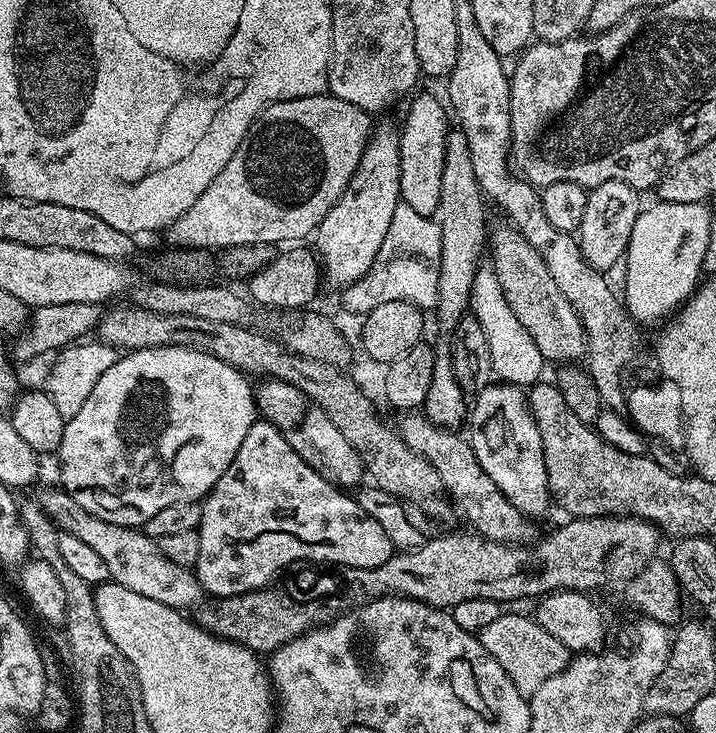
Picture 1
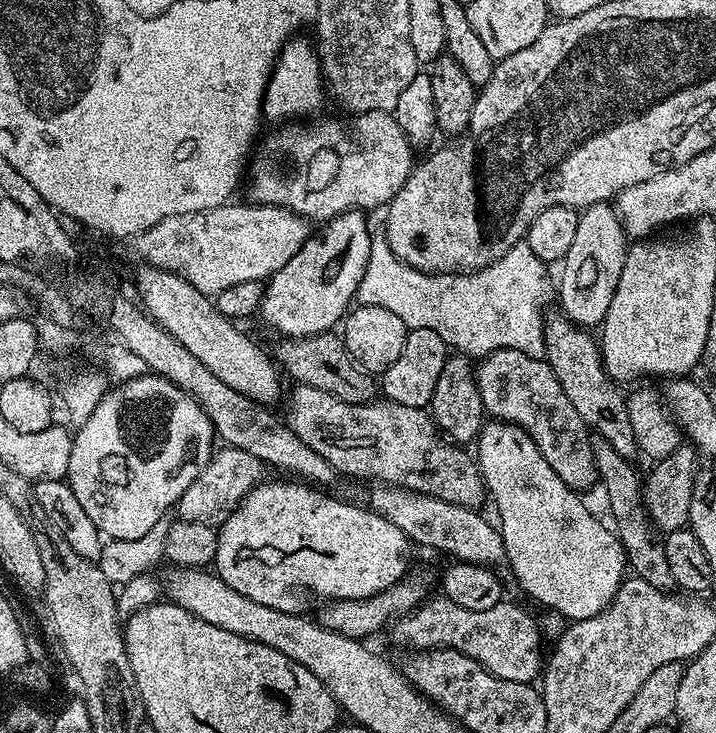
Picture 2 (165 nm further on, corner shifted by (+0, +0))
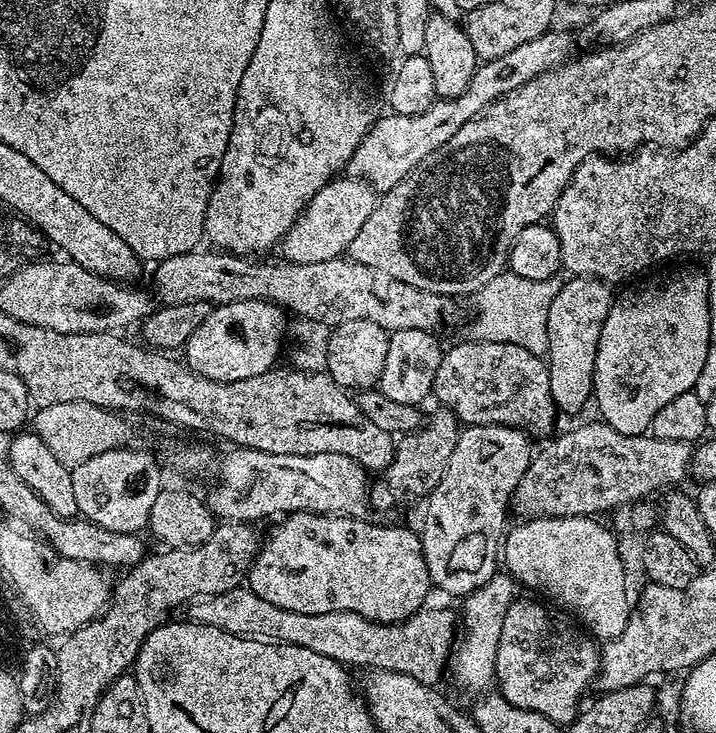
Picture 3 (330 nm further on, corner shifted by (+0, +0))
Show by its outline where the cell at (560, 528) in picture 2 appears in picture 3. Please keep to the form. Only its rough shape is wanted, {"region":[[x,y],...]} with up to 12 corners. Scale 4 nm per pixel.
{"region":[[591,516],[509,531],[513,580],[597,641],[634,611],[620,548]]}

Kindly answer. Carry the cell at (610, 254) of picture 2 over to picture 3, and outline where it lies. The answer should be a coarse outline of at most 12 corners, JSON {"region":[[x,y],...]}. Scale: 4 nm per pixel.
{"region":[[561,283],[548,307],[546,363],[561,413],[593,399],[613,289]]}

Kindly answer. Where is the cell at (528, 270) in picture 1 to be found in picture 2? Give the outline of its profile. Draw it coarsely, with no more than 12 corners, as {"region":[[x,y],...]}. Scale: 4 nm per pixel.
{"region":[[542,324],[544,355],[584,425],[622,458],[640,447],[597,337]]}

